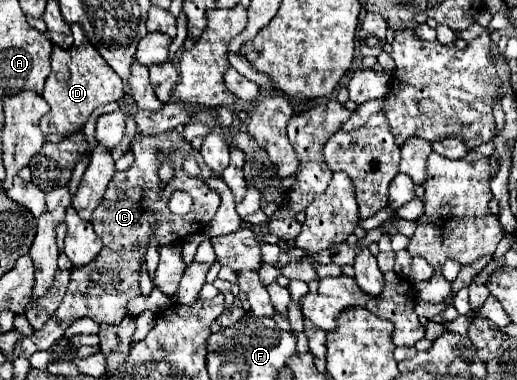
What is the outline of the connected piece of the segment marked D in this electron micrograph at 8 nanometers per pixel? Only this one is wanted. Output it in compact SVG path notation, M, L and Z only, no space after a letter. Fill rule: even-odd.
M72 24L72 36L74 44L72 48L64 50L60 46L52 48L52 72L46 78L44 84L44 100L50 104L50 112L40 120L42 134L58 134L58 136L70 136L84 128L88 116L100 108L102 104L108 104L112 100L122 100L124 96L124 82L108 64L104 64L104 58L92 48L88 38L84 36L80 24Z

